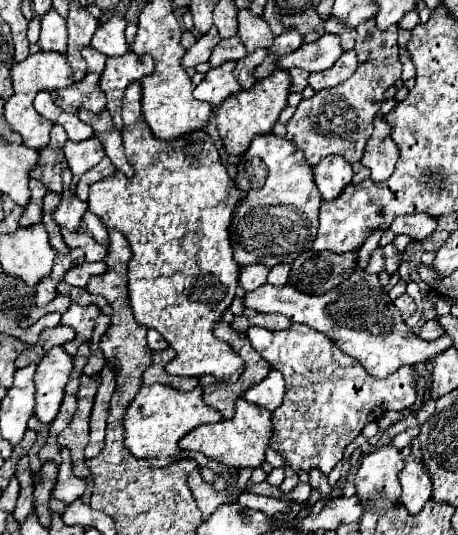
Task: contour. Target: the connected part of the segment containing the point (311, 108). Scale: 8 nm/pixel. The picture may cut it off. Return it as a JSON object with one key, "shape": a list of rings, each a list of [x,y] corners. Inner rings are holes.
{"shape":[[[375,20],[357,26],[355,52],[359,56],[357,72],[337,88],[325,88],[309,100],[301,100],[295,116],[287,122],[287,140],[297,144],[311,166],[329,154],[339,154],[347,162],[361,160],[365,142],[373,134],[373,118],[377,116],[385,92],[401,78],[401,62],[397,56],[397,26],[379,30]]]}

